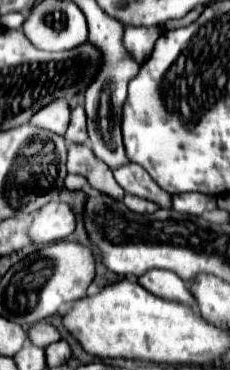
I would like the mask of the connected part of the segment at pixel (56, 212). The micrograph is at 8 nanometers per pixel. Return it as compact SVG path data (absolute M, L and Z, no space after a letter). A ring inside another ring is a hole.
M49 202L33 214L29 238L33 244L53 244L65 240L75 230L75 216L67 204Z

